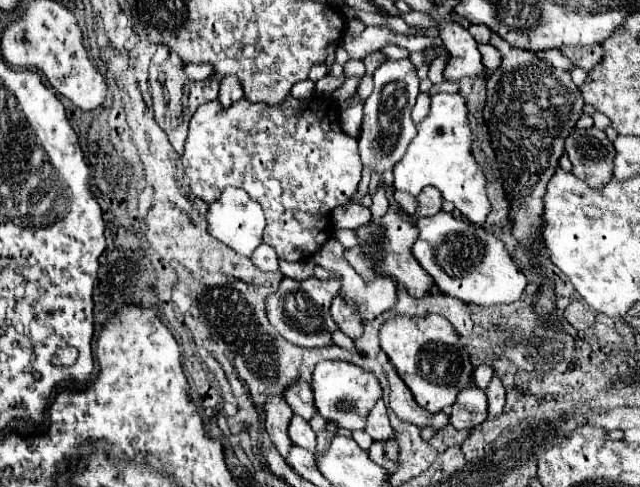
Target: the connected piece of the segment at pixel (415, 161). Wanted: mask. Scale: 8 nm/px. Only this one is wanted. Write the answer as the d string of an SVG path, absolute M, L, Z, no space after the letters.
M434 94L430 114L416 124L418 136L408 146L404 158L394 168L394 190L408 192L410 196L420 194L422 188L434 186L442 192L444 200L452 202L472 224L482 226L490 202L486 198L486 178L482 168L476 164L470 152L472 134L466 122L466 104L460 94Z

